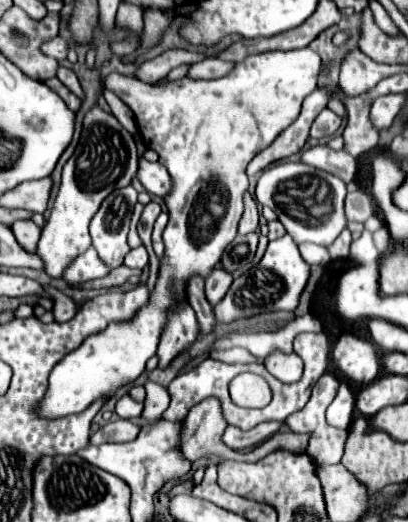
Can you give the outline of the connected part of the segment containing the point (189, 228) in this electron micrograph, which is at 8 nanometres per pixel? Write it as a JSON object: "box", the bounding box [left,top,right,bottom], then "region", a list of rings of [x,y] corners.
{"box":[39,47,321,419],"region":[[[309,47],[293,49],[293,51],[269,51],[251,55],[245,61],[237,63],[235,69],[223,77],[213,81],[203,79],[177,79],[169,81],[167,85],[147,85],[139,79],[125,77],[119,73],[109,73],[103,81],[103,87],[113,91],[135,115],[139,135],[145,147],[155,149],[159,153],[159,163],[167,167],[173,191],[165,195],[165,205],[169,211],[169,223],[163,231],[165,255],[159,261],[159,275],[155,289],[149,295],[149,301],[131,321],[125,323],[109,323],[105,331],[99,335],[89,335],[81,347],[69,351],[57,363],[49,375],[49,387],[39,405],[39,417],[45,419],[59,419],[73,413],[85,411],[93,401],[99,397],[113,397],[117,389],[133,383],[143,371],[145,363],[157,353],[161,331],[165,329],[165,319],[169,311],[179,309],[187,301],[187,281],[193,275],[207,277],[215,265],[219,263],[225,247],[237,235],[237,225],[243,215],[243,193],[249,187],[247,181],[247,163],[265,147],[269,147],[275,137],[285,131],[299,115],[303,99],[317,87],[317,77],[321,71],[321,59]]]}

